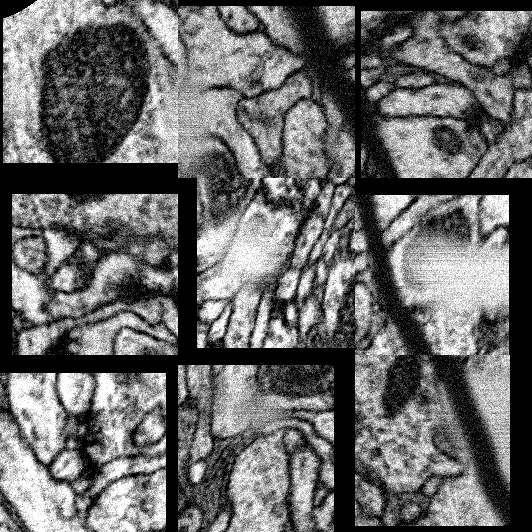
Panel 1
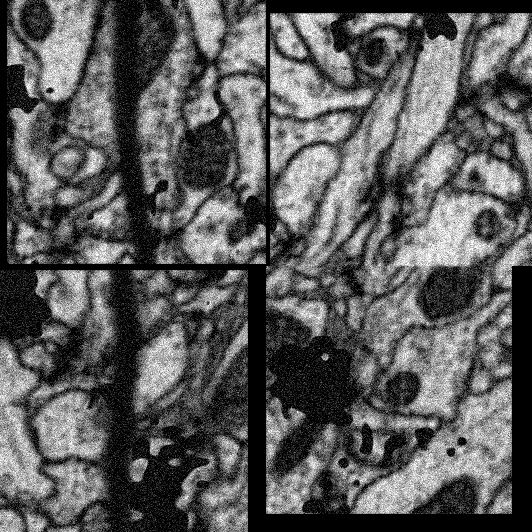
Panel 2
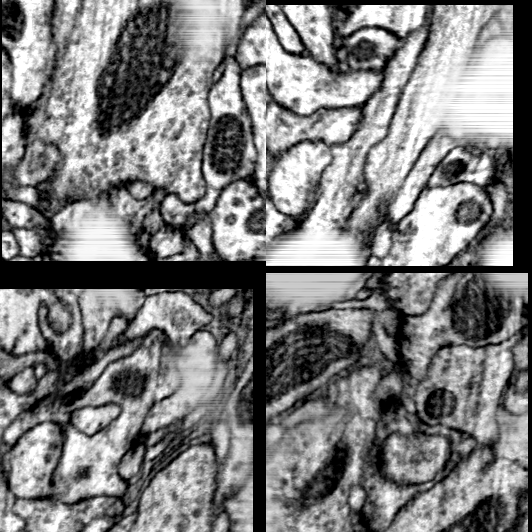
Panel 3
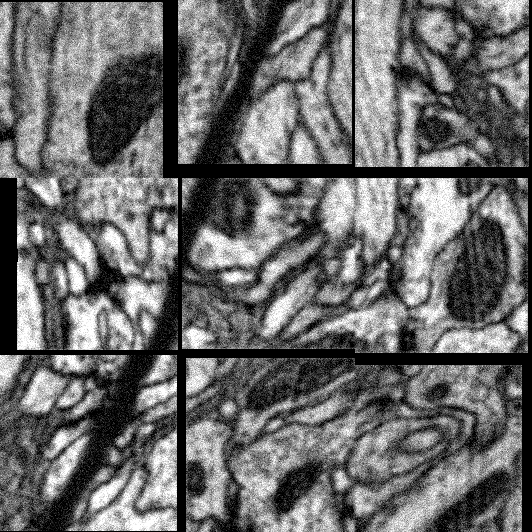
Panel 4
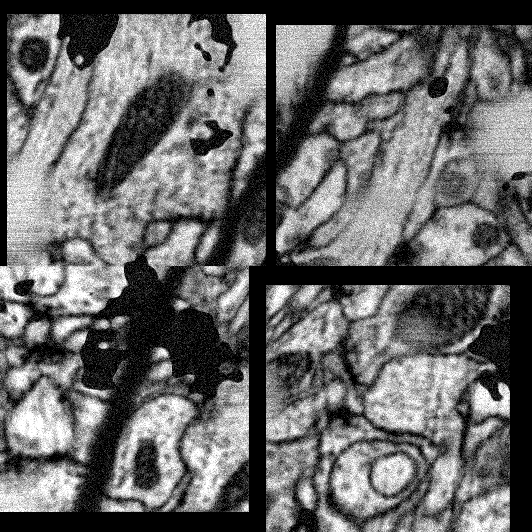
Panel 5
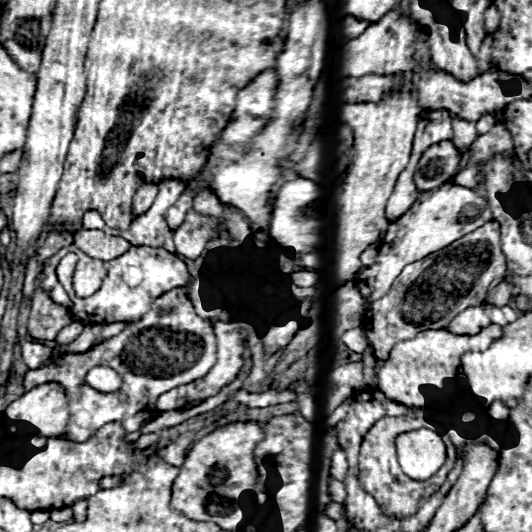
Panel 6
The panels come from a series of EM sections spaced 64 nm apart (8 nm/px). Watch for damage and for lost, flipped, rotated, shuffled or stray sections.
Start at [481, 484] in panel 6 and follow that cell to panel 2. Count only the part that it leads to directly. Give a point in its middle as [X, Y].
[431, 368]

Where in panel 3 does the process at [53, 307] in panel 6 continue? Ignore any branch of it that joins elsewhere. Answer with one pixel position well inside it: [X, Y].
[25, 383]

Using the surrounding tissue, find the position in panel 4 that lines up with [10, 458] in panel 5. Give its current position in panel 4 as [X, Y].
[36, 503]

